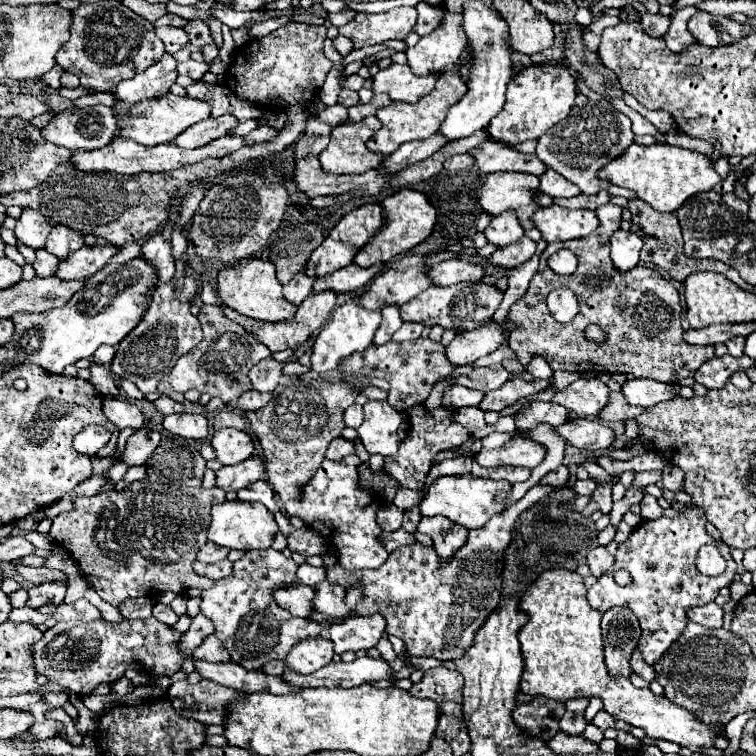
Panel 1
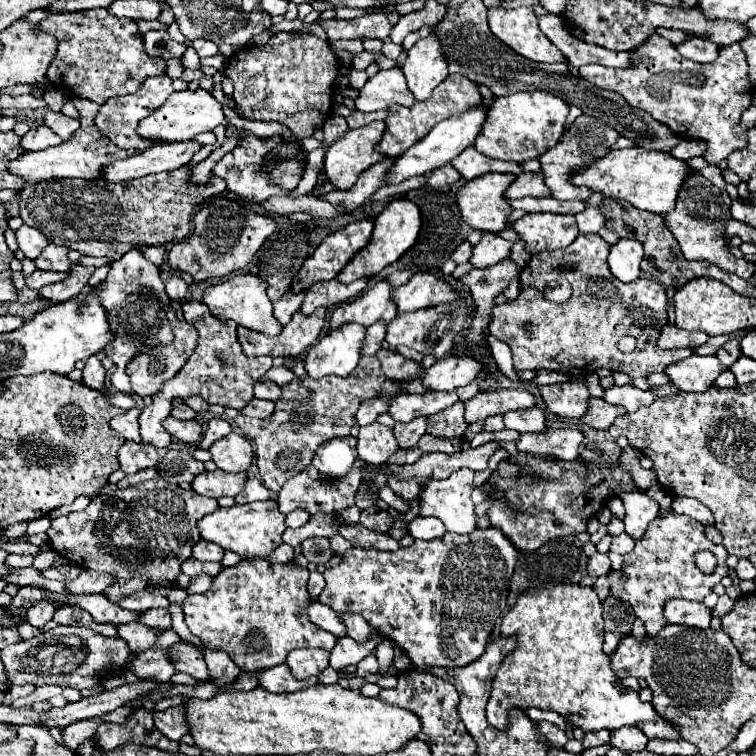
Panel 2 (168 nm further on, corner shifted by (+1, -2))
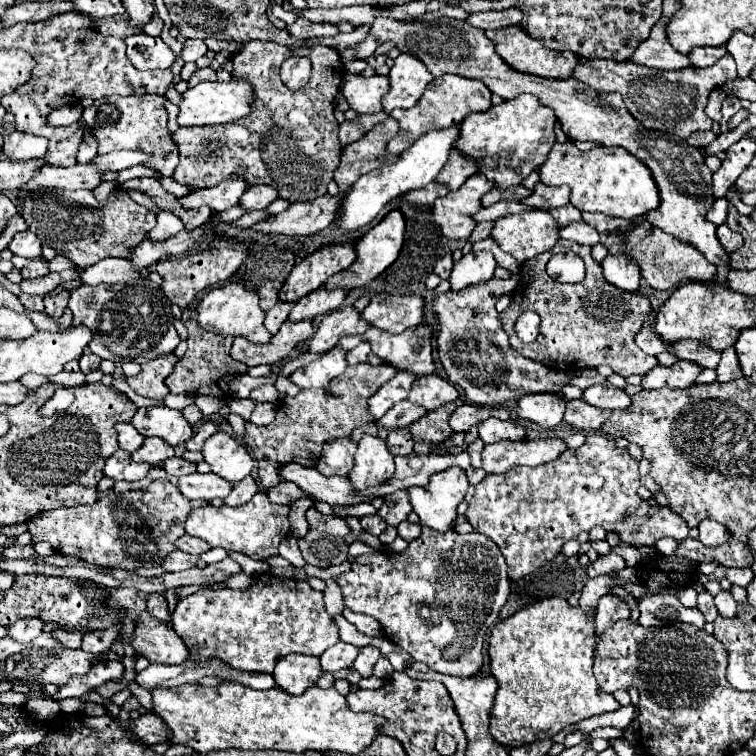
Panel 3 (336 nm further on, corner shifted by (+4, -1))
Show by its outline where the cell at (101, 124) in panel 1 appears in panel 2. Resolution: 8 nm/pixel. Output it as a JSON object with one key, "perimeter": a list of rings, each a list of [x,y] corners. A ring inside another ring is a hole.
{"perimeter":[[[44,124],[32,128],[32,130],[22,138],[22,146],[24,146],[24,150],[28,150],[28,152],[46,150],[46,148],[56,146],[56,144],[60,144],[60,142],[62,142],[62,138],[60,138],[52,128],[48,128],[48,126],[44,126]]]}

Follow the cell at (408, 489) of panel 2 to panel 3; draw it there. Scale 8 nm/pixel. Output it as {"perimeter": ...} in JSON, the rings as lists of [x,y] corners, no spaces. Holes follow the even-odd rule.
{"perimeter":[[[397,491],[385,497],[381,509],[377,511],[377,515],[389,525],[389,527],[397,527],[401,521],[407,519],[407,515],[411,513],[411,503],[409,503],[409,495],[407,491]]]}

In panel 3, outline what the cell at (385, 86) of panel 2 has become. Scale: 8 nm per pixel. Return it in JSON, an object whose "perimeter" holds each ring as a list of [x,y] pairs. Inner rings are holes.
{"perimeter":[[[347,73],[341,83],[341,93],[345,101],[359,115],[381,111],[381,99],[387,91],[389,91],[389,79],[381,75],[363,77]]]}

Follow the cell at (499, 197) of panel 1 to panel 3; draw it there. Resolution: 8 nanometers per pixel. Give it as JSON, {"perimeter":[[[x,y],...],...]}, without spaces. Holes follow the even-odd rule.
{"perimeter":[[[471,175],[459,189],[449,191],[445,197],[437,199],[433,203],[433,219],[441,229],[441,235],[445,235],[447,239],[467,239],[475,227],[475,221],[471,219],[473,213],[477,213],[481,209],[481,197],[493,189],[493,181],[487,181],[483,175]]]}

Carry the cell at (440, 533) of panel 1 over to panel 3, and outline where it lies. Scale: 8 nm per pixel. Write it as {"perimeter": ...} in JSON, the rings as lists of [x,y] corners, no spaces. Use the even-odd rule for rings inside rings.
{"perimeter":[[[403,521],[401,525],[397,525],[397,535],[403,537],[405,541],[417,539],[419,533],[421,533],[421,525],[415,525],[415,523],[409,523],[409,521]]]}

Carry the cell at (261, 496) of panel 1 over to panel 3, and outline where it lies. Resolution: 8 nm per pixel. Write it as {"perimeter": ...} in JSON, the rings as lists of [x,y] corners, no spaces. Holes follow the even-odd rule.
{"perimeter":[[[245,477],[243,481],[239,481],[239,483],[233,485],[231,495],[229,495],[227,499],[223,499],[223,503],[227,503],[227,505],[243,505],[243,503],[247,503],[257,491],[259,491],[259,489],[257,489],[255,479],[253,479],[253,477]]]}

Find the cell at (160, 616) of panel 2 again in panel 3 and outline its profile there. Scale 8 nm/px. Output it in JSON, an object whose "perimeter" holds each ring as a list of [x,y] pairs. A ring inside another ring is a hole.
{"perimeter":[[[151,593],[147,599],[147,611],[157,619],[169,619],[169,609],[163,593]]]}

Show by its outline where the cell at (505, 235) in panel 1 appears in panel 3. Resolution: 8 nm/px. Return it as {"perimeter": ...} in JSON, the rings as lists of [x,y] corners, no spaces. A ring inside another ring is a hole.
{"perimeter":[[[483,251],[483,253],[469,253],[465,257],[461,257],[461,261],[455,263],[453,271],[451,271],[451,291],[461,291],[469,285],[477,285],[477,283],[485,283],[493,277],[497,263],[493,259],[491,253]]]}

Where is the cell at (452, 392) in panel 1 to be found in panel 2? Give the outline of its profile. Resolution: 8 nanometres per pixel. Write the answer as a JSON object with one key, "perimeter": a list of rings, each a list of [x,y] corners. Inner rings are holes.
{"perimeter":[[[424,392],[424,394],[402,394],[396,396],[394,402],[388,408],[388,414],[394,418],[394,422],[410,422],[418,416],[430,416],[436,412],[446,410],[456,400],[456,392],[448,394],[436,394],[436,392]]]}

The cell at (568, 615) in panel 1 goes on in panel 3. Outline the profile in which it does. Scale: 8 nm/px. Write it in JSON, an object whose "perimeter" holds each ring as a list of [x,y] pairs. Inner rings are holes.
{"perimeter":[[[549,597],[533,601],[515,615],[499,621],[489,637],[489,657],[491,657],[491,675],[497,681],[495,707],[491,715],[491,735],[499,745],[517,747],[529,745],[539,739],[551,739],[559,731],[577,725],[583,719],[593,715],[609,713],[621,705],[613,695],[599,693],[597,681],[593,675],[593,647],[595,647],[595,625],[593,617],[581,613],[579,607],[571,607],[561,597]]]}

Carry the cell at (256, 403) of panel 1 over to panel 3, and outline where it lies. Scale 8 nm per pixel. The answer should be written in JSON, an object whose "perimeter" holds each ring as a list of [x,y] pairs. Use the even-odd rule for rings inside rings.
{"perimeter":[[[261,403],[251,415],[251,421],[257,426],[265,426],[272,423],[275,419],[277,406],[273,403]]]}

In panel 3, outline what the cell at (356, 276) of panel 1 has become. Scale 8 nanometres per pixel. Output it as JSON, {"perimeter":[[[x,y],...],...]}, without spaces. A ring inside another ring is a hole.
{"perimeter":[[[323,287],[309,293],[309,297],[301,299],[295,303],[295,307],[289,313],[289,321],[297,323],[303,319],[313,319],[317,315],[335,311],[343,305],[345,301],[345,291],[343,289],[333,289],[333,291],[325,291]]]}

